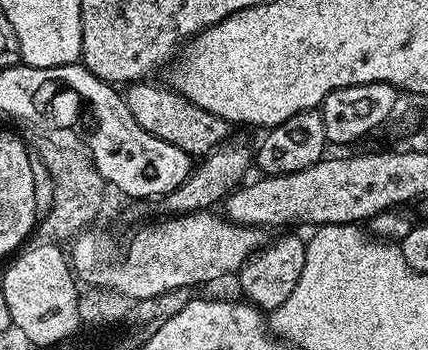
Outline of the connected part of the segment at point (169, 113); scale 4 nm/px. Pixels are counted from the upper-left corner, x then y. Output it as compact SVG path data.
M152 81L133 82L129 86L132 88L123 92L130 113L134 113L134 121L138 121L138 125L142 125L146 133L154 133L154 137L162 137L162 141L170 141L170 145L178 145L178 149L193 157L208 155L221 143L227 143L233 138L233 124L198 105L189 103L186 97L182 97L167 86L155 87L148 82Z

